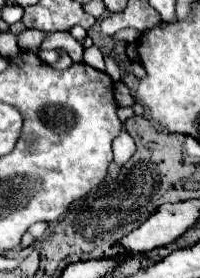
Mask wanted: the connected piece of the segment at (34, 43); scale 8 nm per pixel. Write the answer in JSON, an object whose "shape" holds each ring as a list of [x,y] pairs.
{"shape":[[[26,29],[24,33],[18,35],[18,45],[20,49],[38,49],[44,39],[46,39],[46,33],[36,29]]]}

